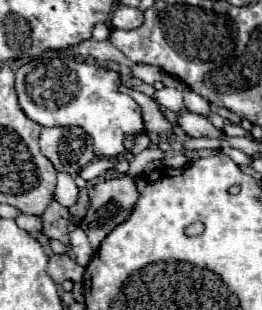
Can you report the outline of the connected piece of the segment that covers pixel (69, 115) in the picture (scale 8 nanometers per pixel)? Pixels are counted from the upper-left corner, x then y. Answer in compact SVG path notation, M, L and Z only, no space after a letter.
M40 57L16 71L16 95L24 115L42 127L82 127L94 145L96 157L120 157L126 147L124 139L144 133L142 109L138 103L120 93L120 73L96 63L76 61L74 57Z

